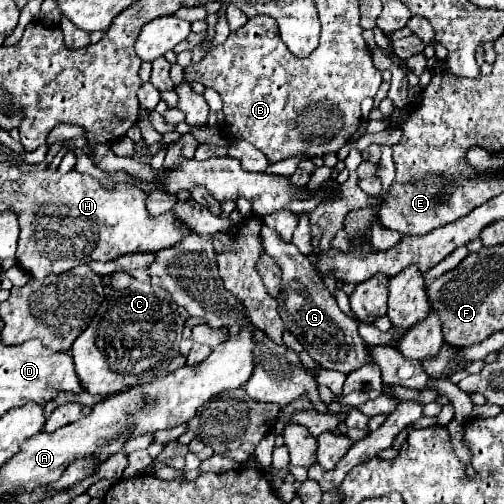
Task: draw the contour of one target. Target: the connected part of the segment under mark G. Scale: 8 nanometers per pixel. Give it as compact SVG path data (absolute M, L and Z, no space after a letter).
M262 224L262 242L266 248L266 254L270 254L282 268L282 288L278 292L278 312L284 322L284 328L292 332L304 350L320 362L328 370L338 370L344 374L350 374L364 364L372 364L372 356L368 352L368 344L358 334L358 324L354 318L346 316L338 304L336 298L328 292L326 284L314 270L312 262L298 252L298 248L290 242L286 244L280 240L278 234L274 234L266 224Z

